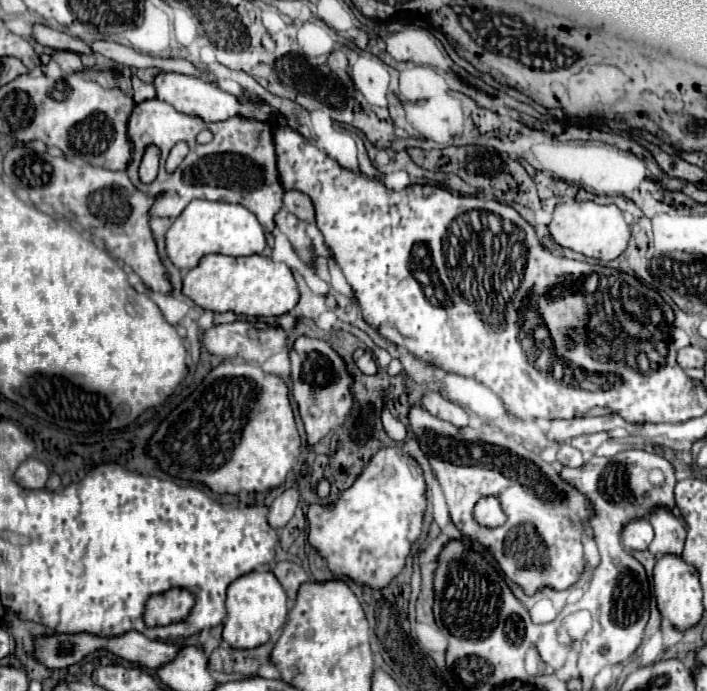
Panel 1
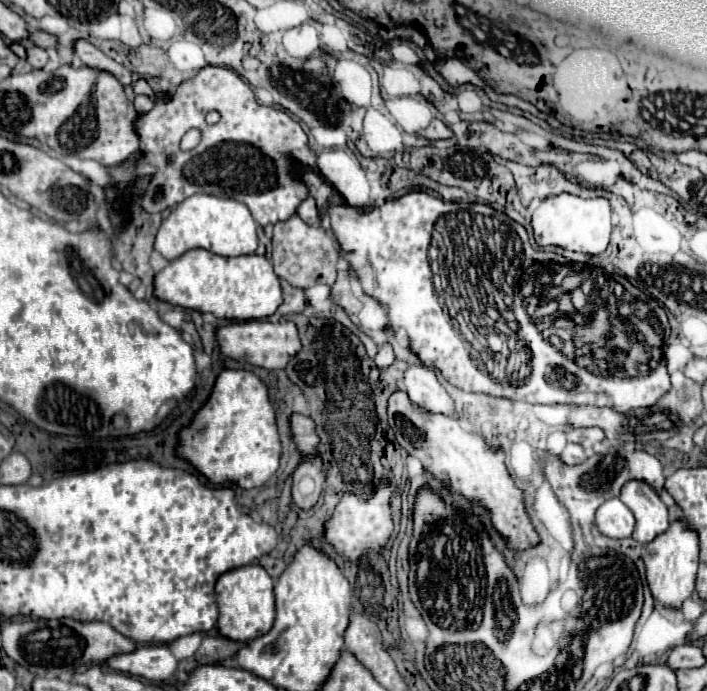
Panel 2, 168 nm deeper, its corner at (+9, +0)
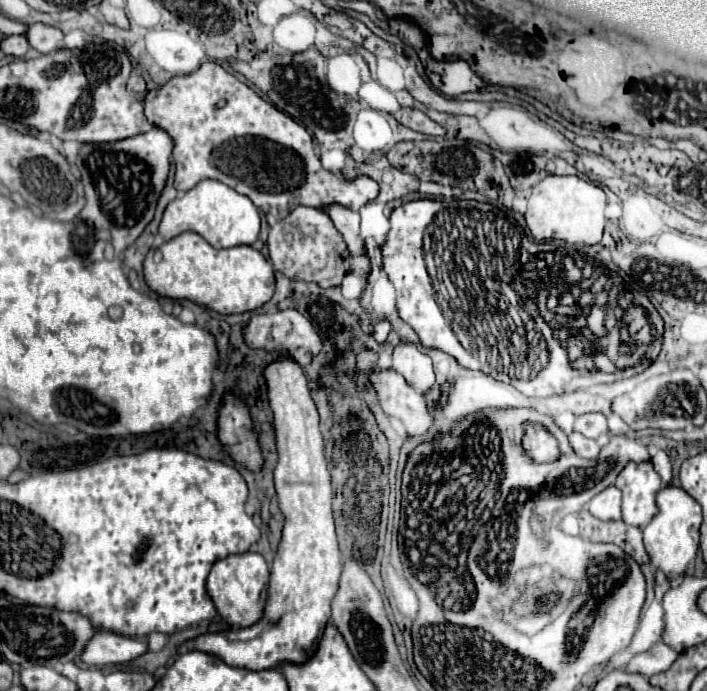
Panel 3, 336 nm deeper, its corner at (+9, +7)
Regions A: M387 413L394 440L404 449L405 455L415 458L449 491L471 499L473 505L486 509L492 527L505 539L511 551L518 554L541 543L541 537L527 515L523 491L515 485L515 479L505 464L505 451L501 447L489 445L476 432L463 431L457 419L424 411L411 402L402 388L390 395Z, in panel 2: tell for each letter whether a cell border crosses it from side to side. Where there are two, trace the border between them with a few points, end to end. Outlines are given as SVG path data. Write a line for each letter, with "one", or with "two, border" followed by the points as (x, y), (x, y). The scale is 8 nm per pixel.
A: one

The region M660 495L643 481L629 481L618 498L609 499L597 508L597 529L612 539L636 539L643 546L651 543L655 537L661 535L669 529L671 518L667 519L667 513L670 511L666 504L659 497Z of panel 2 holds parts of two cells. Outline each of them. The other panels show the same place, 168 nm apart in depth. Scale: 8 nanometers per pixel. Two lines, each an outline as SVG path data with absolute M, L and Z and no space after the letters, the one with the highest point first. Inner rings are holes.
M633 480L623 486L618 497L634 515L636 524L632 538L643 546L665 533L672 521L671 518L667 519L670 511L659 496L649 484Z
M618 498L609 499L597 508L597 529L612 539L632 538L636 521L633 513Z

